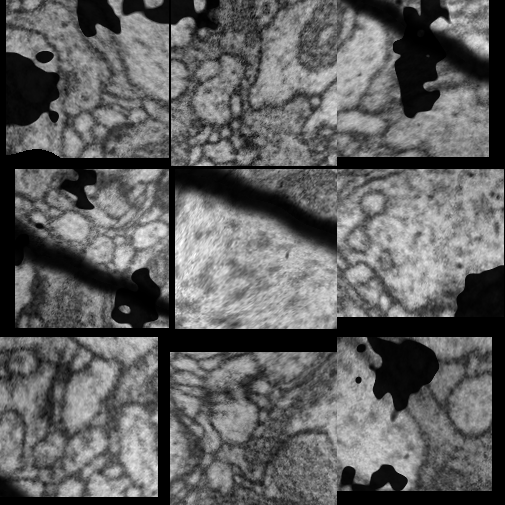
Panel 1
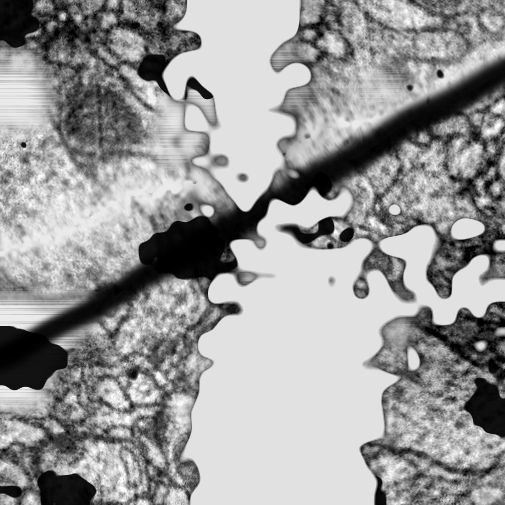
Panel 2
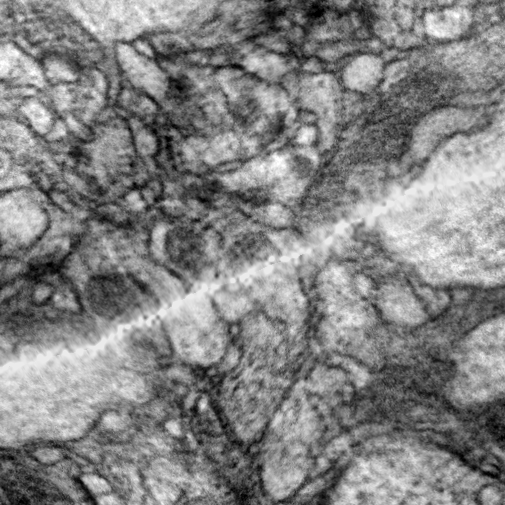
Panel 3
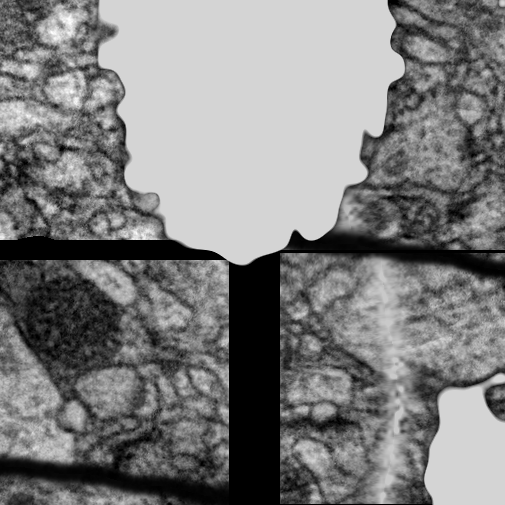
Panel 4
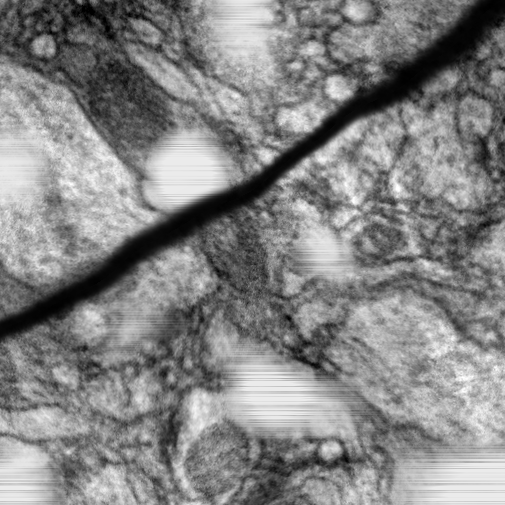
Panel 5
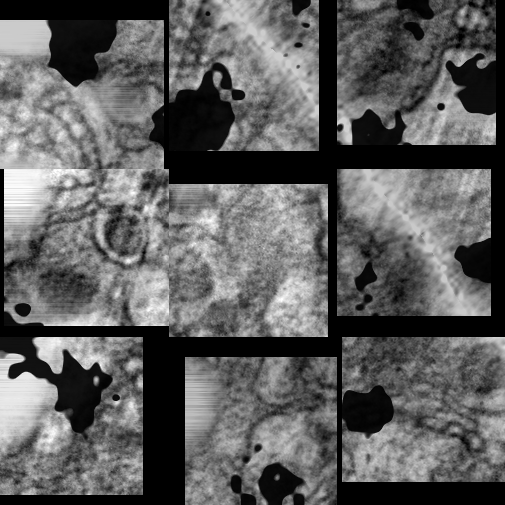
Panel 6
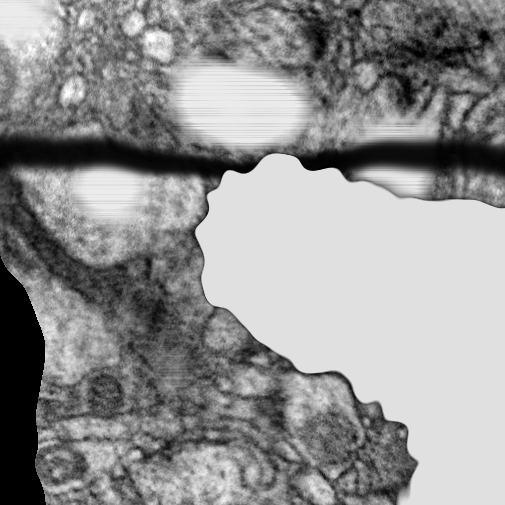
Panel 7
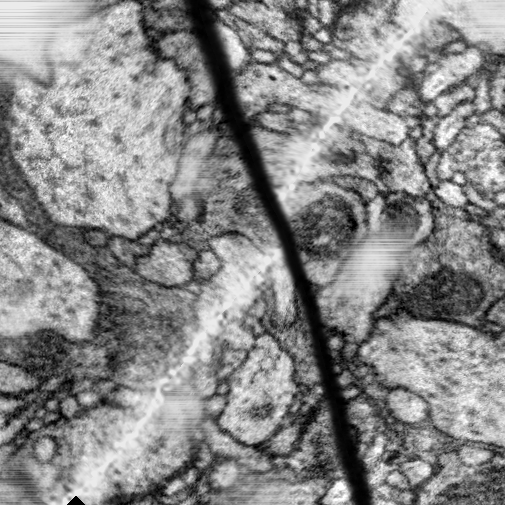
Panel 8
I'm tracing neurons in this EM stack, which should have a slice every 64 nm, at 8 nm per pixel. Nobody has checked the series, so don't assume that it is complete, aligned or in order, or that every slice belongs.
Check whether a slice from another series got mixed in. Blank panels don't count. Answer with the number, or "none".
none

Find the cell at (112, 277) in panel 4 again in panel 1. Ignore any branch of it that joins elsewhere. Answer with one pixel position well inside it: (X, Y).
(72, 227)

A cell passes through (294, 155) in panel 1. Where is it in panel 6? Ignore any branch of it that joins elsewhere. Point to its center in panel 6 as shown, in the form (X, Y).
(198, 500)

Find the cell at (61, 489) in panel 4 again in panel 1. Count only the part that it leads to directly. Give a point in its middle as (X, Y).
(208, 70)

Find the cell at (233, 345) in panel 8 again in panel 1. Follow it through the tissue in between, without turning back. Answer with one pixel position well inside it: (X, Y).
(222, 152)

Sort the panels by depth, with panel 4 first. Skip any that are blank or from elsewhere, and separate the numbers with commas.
4, 5, 2, 7, 6, 8, 3, 1

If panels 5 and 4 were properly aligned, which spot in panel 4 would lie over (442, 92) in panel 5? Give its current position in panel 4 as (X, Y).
(433, 88)

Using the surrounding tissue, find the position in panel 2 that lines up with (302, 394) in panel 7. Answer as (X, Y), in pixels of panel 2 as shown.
(185, 414)

